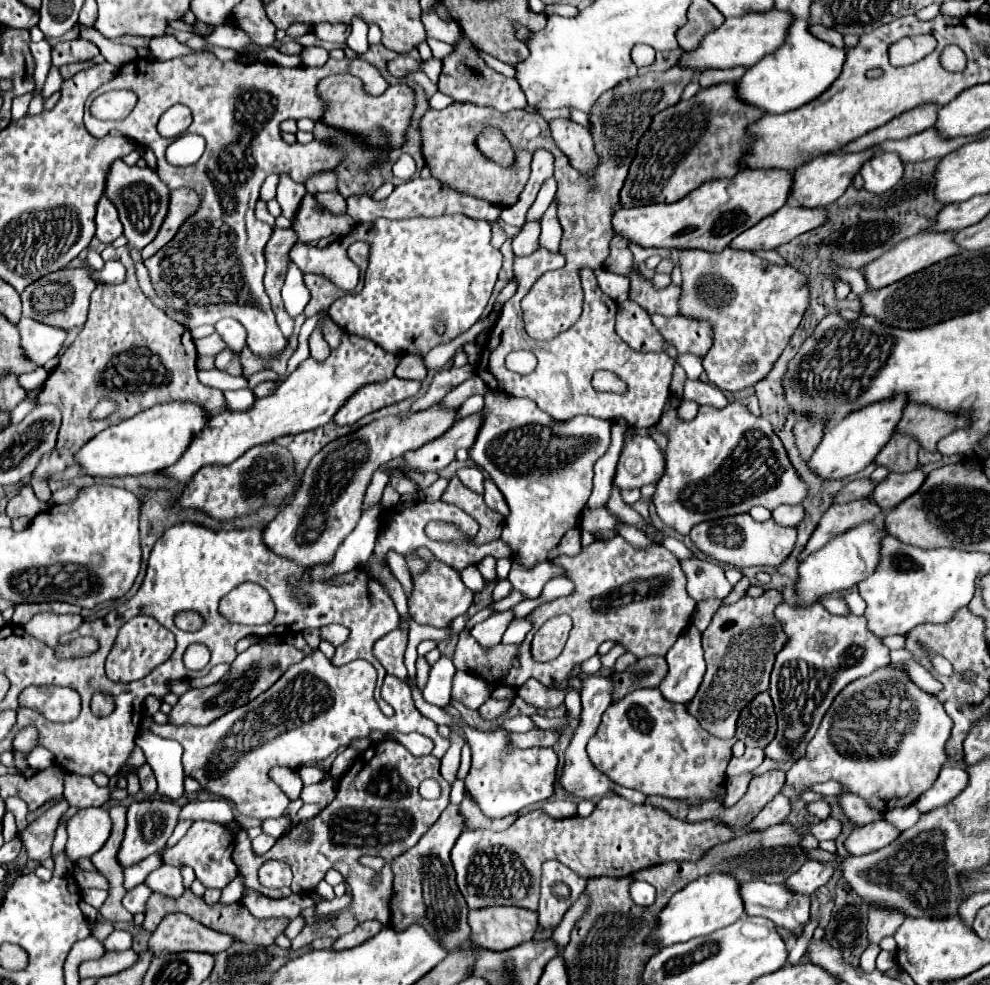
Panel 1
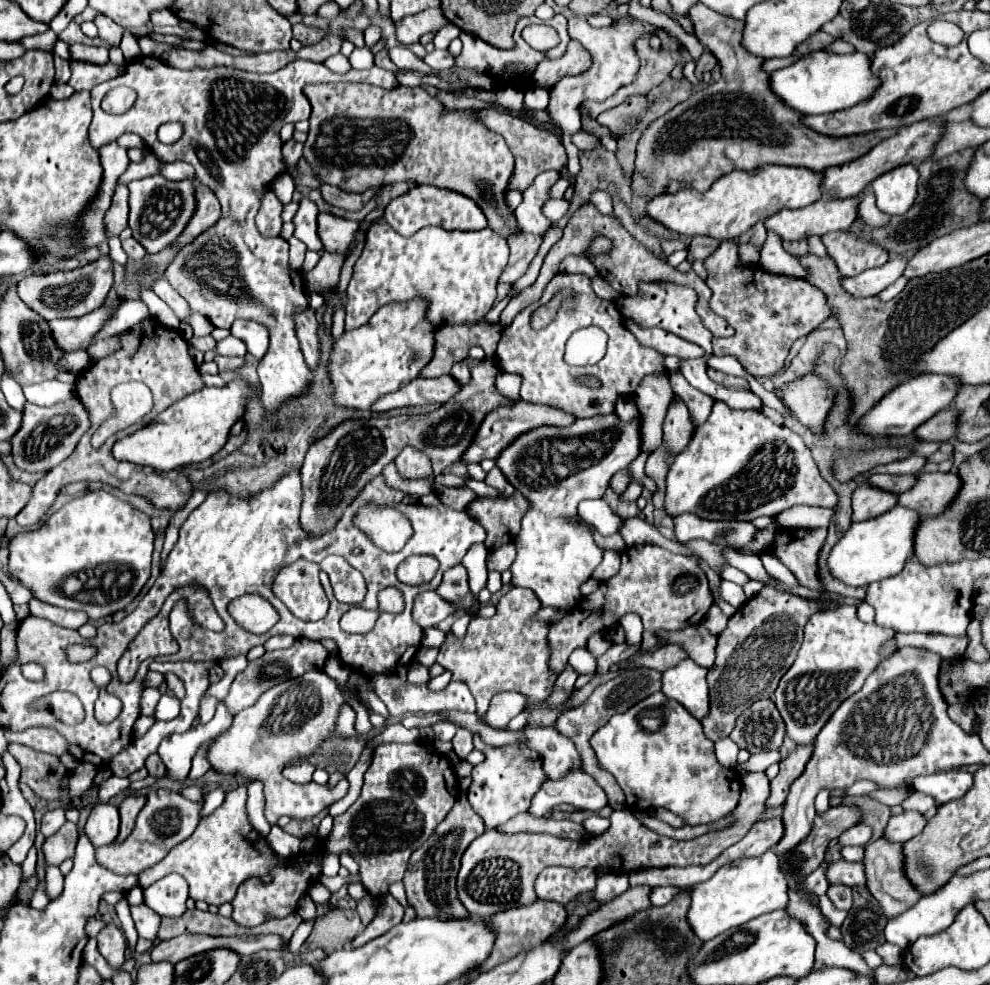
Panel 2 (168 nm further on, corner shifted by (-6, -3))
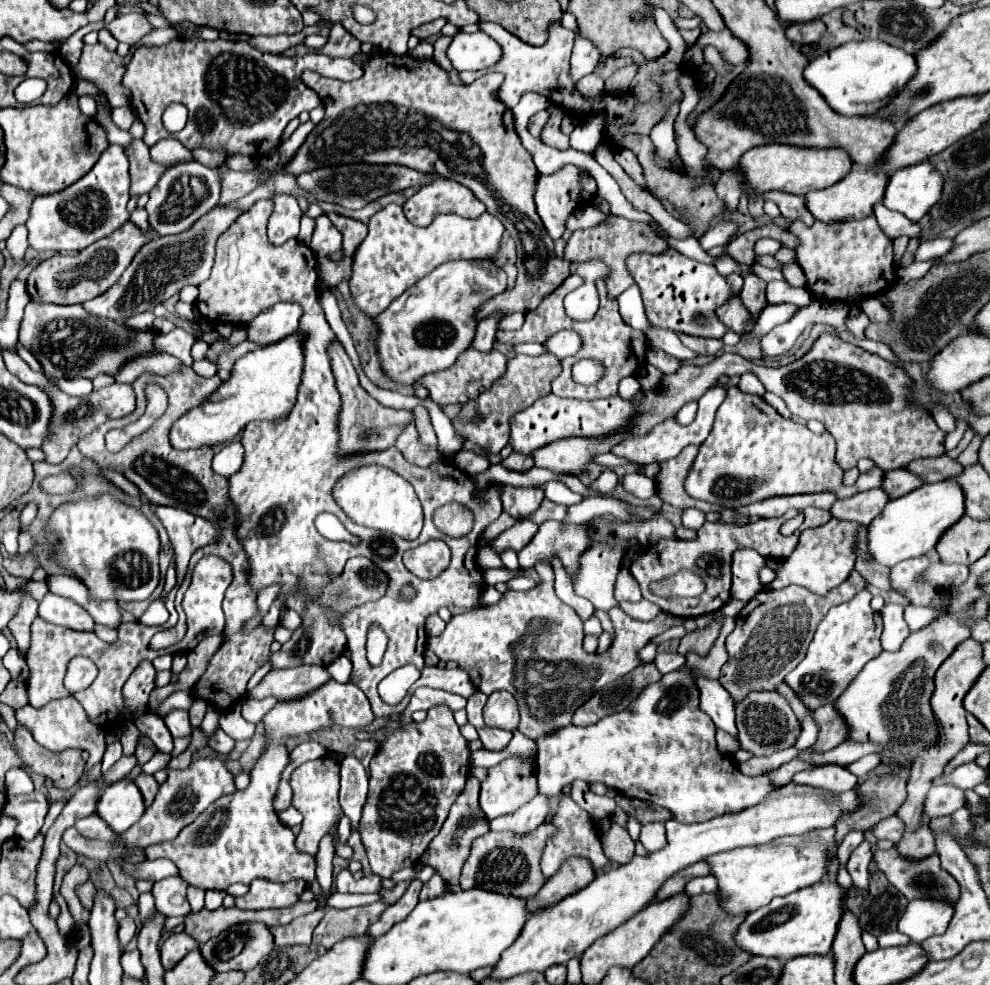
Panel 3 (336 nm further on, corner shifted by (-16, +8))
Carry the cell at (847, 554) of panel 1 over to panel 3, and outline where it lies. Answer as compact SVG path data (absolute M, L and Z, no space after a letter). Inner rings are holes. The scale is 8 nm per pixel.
M940 481L940 483L926 483L914 491L910 491L904 497L892 499L880 517L868 525L868 547L874 559L880 565L894 567L900 561L918 557L928 553L936 547L940 537L962 519L964 515L964 491L962 487L952 481Z

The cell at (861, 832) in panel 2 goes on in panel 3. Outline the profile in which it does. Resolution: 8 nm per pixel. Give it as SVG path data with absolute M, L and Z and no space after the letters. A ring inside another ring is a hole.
M898 815L886 817L874 827L874 835L878 839L890 839L892 843L898 843L902 839L902 835L904 835L904 823L902 823L902 819Z

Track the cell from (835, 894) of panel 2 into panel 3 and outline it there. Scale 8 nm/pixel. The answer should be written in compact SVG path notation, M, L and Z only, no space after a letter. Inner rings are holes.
M862 841L862 845L850 855L848 859L848 871L854 881L856 891L868 889L868 865L872 861L872 845L870 841Z

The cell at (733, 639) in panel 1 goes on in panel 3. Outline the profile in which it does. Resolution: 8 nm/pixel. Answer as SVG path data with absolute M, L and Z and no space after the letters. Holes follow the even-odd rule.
M852 571L850 577L842 585L832 589L826 597L816 597L814 593L808 593L798 585L784 587L780 591L760 591L740 611L734 631L726 637L726 651L730 659L722 667L720 675L724 689L728 689L736 703L742 701L750 691L776 689L784 681L784 677L804 659L818 623L826 617L830 607L848 601L862 589L866 589L866 581L858 571Z

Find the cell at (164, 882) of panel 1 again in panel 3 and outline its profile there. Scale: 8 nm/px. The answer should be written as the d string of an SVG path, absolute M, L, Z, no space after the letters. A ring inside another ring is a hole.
M168 877L164 881L154 883L152 895L156 901L156 909L162 915L188 915L190 903L186 899L188 883L182 877Z

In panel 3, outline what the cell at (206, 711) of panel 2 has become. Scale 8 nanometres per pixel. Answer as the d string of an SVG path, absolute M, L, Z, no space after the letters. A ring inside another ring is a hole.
M218 729L214 737L208 742L210 748L220 754L230 753L235 745L235 741L226 735L221 729Z

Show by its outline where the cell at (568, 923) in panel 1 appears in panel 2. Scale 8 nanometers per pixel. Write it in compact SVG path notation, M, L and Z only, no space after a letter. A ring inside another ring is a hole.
M604 874L598 878L598 884L594 888L594 894L592 894L592 900L598 900L598 902L610 902L612 898L620 896L622 892L626 892L630 888L628 884L628 874Z

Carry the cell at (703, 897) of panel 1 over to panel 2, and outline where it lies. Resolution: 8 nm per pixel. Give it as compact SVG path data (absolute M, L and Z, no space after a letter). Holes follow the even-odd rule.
M772 850L758 858L744 858L722 866L710 880L696 884L692 888L692 904L688 910L688 922L692 932L702 940L712 940L714 936L738 928L748 920L784 908L788 902L788 882L780 872L778 858Z

